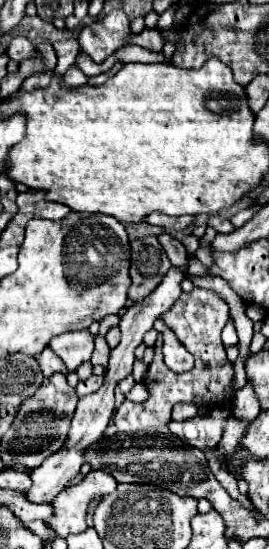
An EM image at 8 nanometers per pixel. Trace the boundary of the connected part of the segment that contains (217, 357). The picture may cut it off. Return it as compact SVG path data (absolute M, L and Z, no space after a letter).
M193 288L191 294L181 294L179 300L171 306L171 310L161 314L161 320L167 328L171 328L177 336L177 340L189 348L189 352L195 356L195 366L191 372L175 374L171 372L161 354L163 340L157 340L155 344L155 358L147 370L145 386L149 390L149 400L143 404L123 402L119 410L115 412L115 426L119 432L131 432L131 430L145 430L145 428L159 428L167 426L171 406L177 402L191 402L193 396L203 396L203 402L219 402L227 404L231 400L231 380L233 380L233 364L225 356L225 346L221 342L221 330L225 326L225 314L229 314L227 302L213 294L213 290Z

